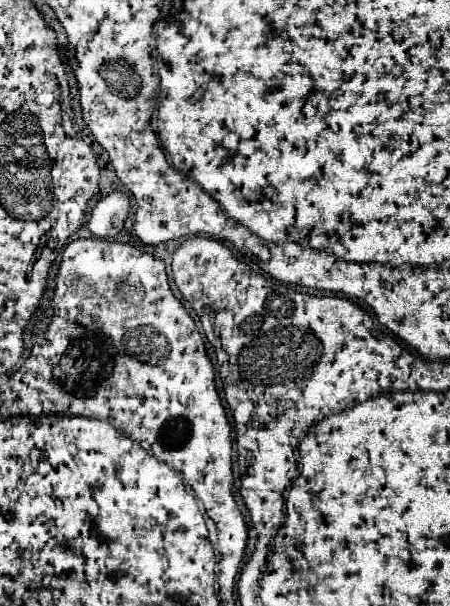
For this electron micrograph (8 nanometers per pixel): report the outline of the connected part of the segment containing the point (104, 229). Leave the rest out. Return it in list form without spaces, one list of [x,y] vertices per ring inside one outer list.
[[[112,191],[96,201],[88,213],[86,227],[94,237],[114,239],[124,227],[124,221],[132,209],[130,197],[118,191]]]

